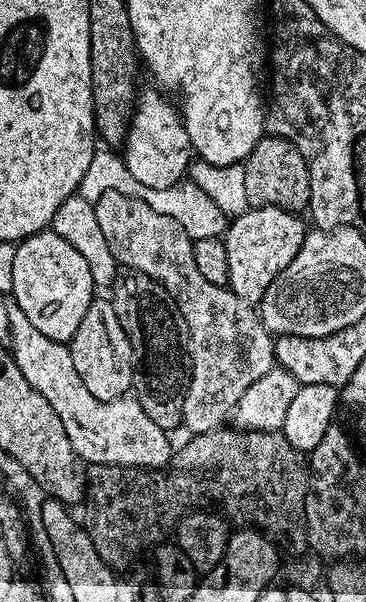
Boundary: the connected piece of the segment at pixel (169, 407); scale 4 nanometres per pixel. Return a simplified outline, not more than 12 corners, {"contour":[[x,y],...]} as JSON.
{"contour":[[122,268],[111,286],[133,348],[135,399],[182,424],[185,320],[165,288]]}

